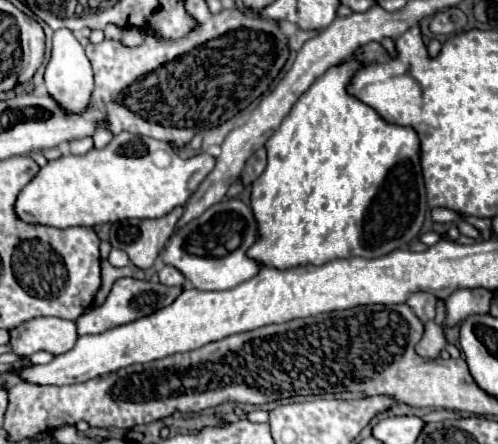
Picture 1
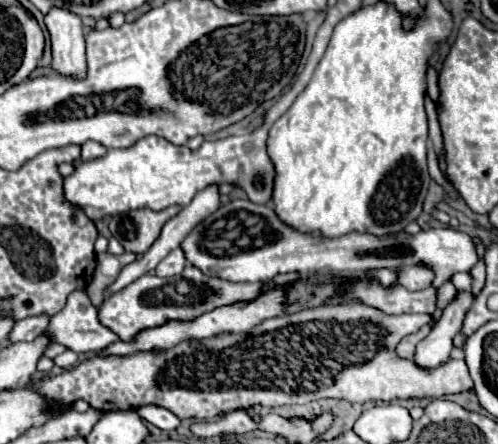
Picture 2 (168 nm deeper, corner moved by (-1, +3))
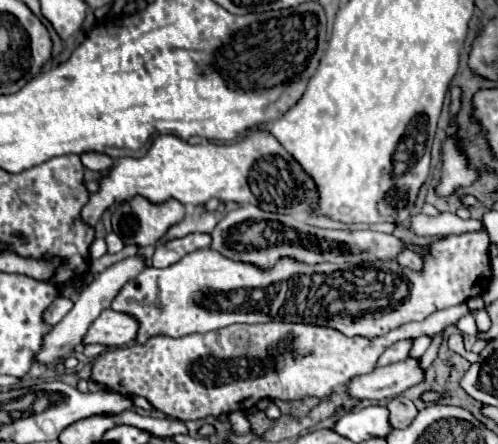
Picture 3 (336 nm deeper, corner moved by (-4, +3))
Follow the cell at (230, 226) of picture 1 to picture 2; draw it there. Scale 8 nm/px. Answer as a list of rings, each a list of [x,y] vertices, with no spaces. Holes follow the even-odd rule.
[[[231,200],[229,204],[221,206],[213,216],[203,220],[181,244],[187,262],[201,268],[209,276],[219,276],[223,280],[233,280],[233,282],[259,282],[259,280],[271,280],[277,274],[285,272],[335,272],[335,274],[361,274],[367,270],[379,270],[379,268],[397,268],[401,264],[425,264],[437,274],[437,306],[445,308],[455,296],[457,290],[451,284],[451,276],[457,272],[467,272],[471,270],[473,264],[477,264],[481,258],[477,254],[477,246],[473,238],[465,232],[453,230],[453,228],[431,228],[431,230],[421,230],[417,234],[387,234],[387,236],[375,236],[375,234],[359,234],[359,232],[349,232],[337,238],[325,238],[321,232],[305,234],[299,232],[279,220],[275,214],[273,206],[265,204],[253,204],[249,200]]]

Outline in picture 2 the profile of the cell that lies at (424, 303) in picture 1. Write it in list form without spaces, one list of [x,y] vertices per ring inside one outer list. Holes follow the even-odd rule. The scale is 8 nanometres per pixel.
[[[401,266],[397,268],[397,278],[405,288],[421,290],[433,282],[433,272],[425,266]]]

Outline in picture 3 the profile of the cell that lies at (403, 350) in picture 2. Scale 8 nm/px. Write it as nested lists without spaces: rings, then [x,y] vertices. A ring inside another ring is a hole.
[[[406,338],[406,340],[400,340],[400,342],[392,344],[392,346],[390,346],[390,348],[386,348],[386,352],[380,356],[378,366],[388,366],[388,364],[392,364],[392,362],[404,360],[404,358],[410,354],[412,344],[414,344],[414,340],[412,340],[412,338]]]

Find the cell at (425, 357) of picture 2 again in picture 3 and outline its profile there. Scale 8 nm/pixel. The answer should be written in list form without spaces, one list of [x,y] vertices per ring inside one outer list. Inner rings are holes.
[[[404,358],[390,366],[380,366],[366,376],[354,378],[346,392],[352,398],[372,398],[390,400],[400,396],[404,390],[422,384],[426,380],[426,370],[420,366],[420,358]]]

